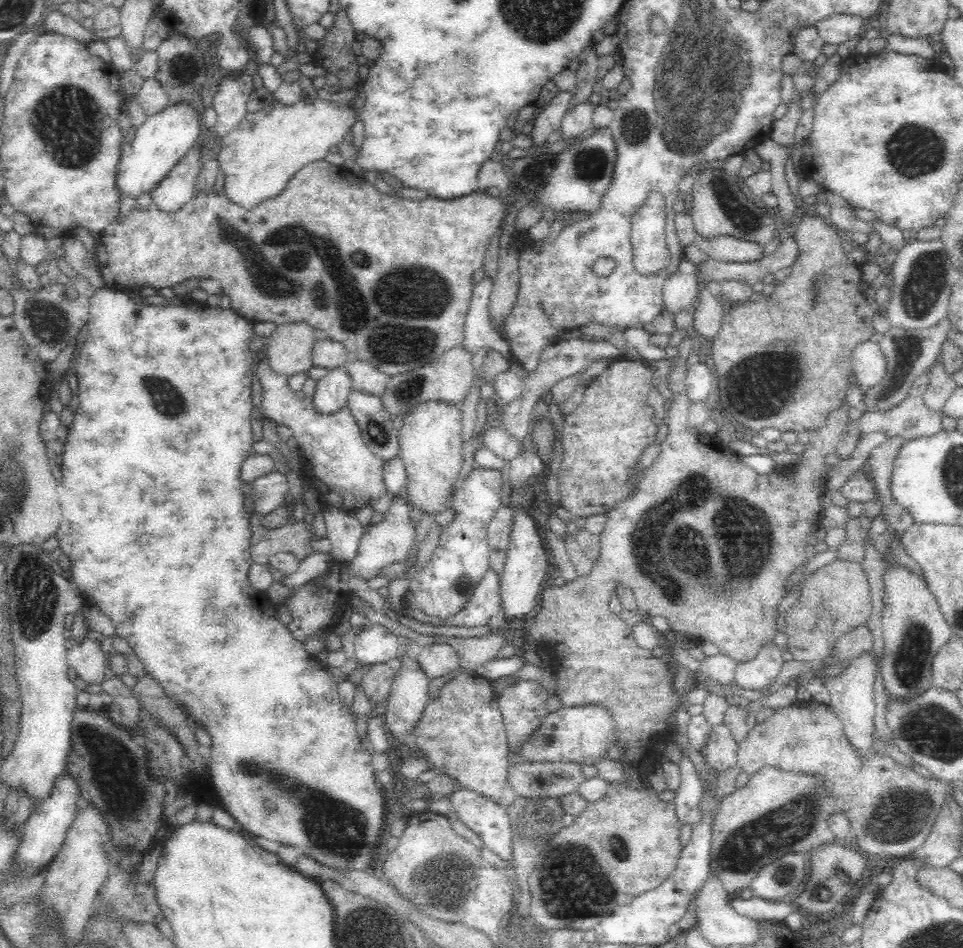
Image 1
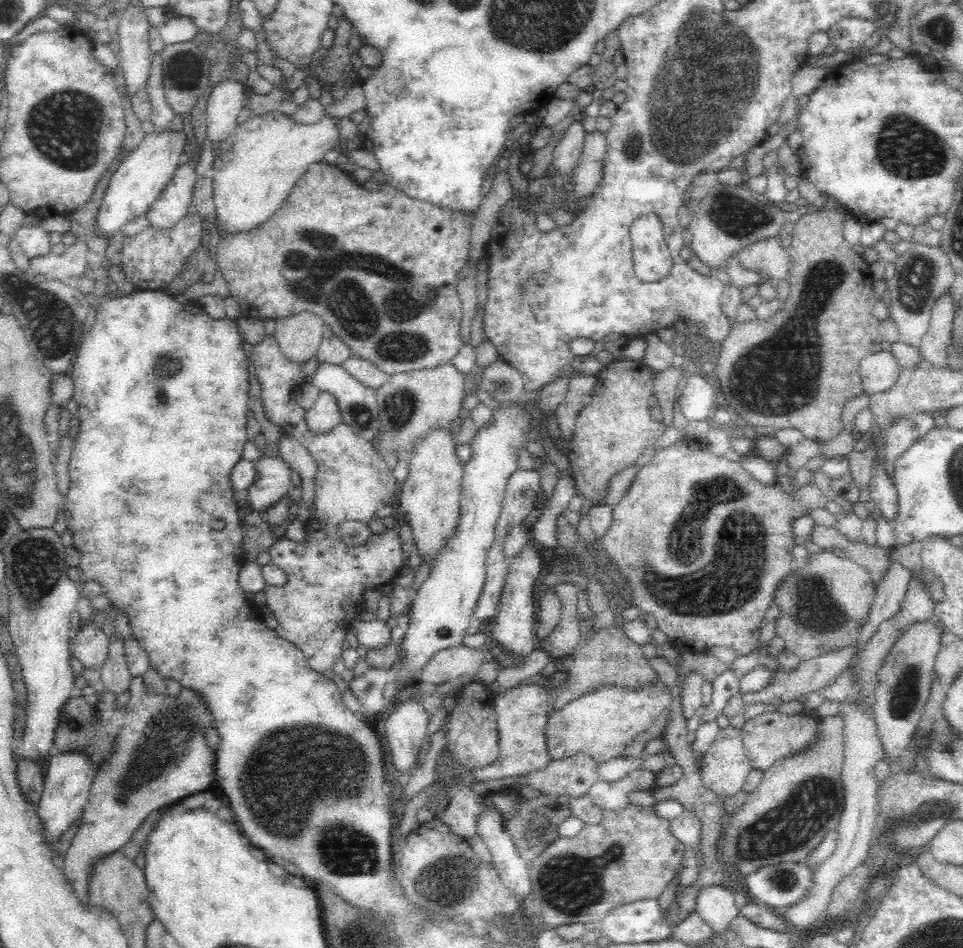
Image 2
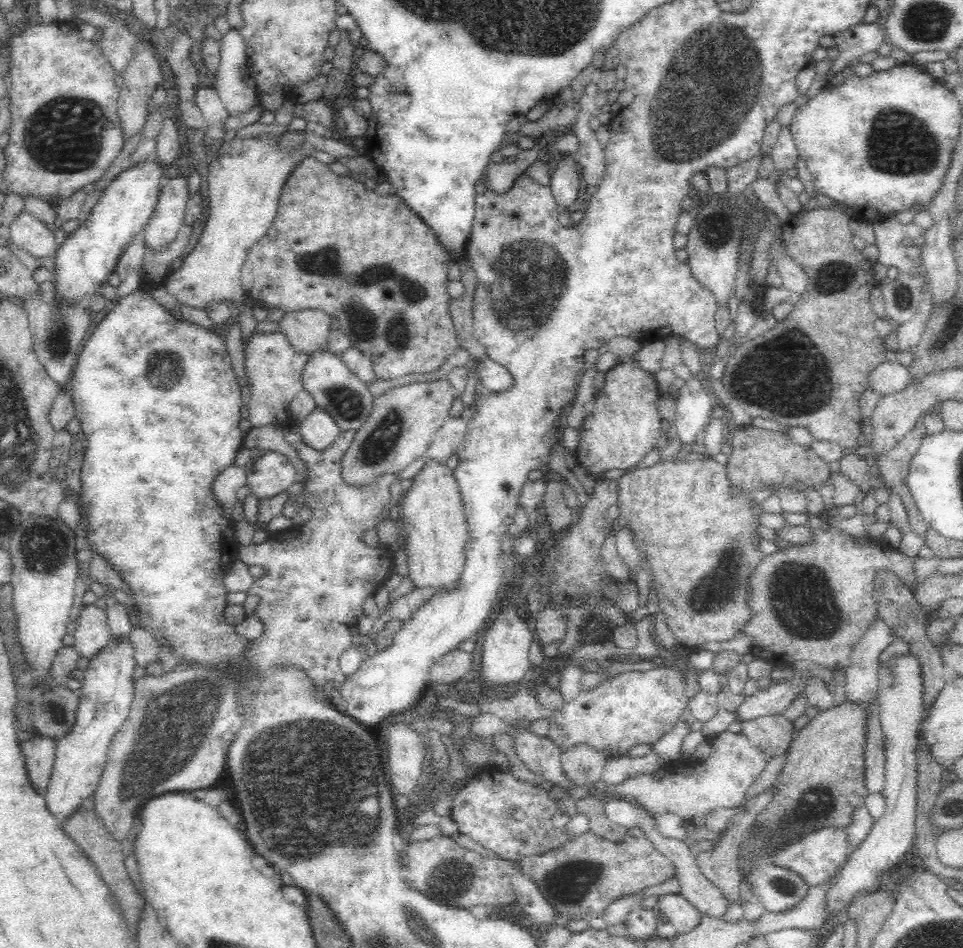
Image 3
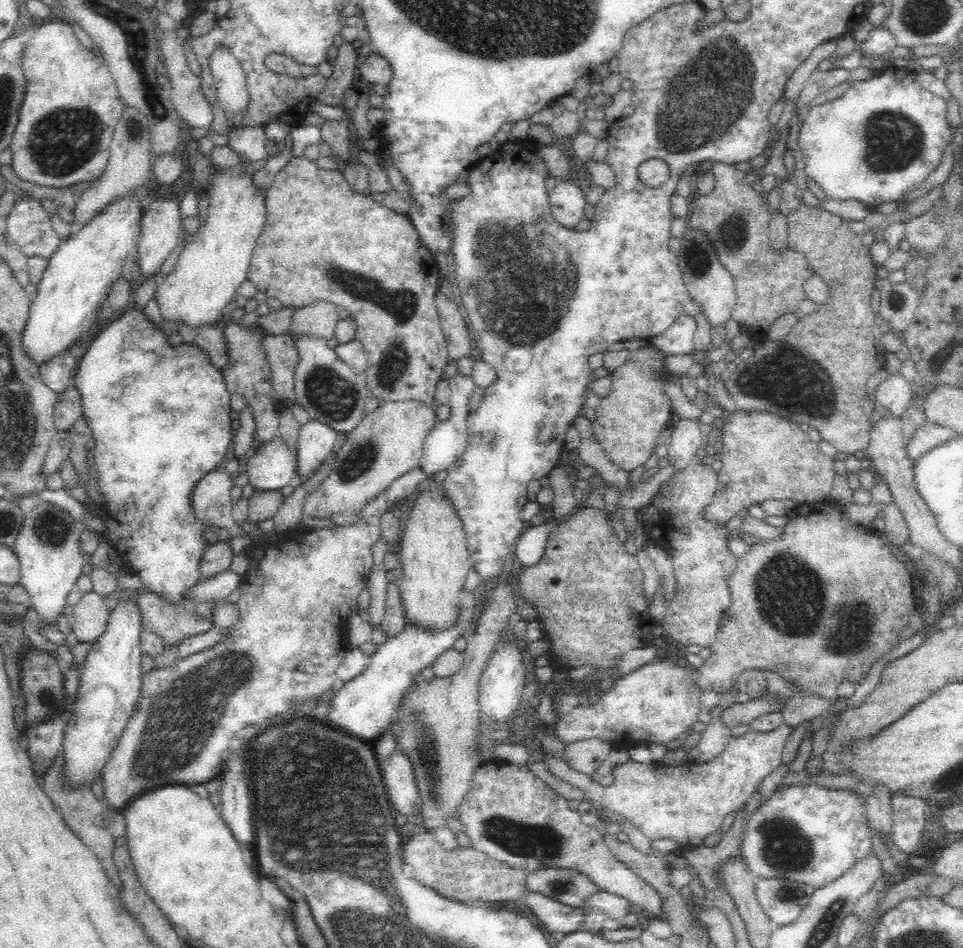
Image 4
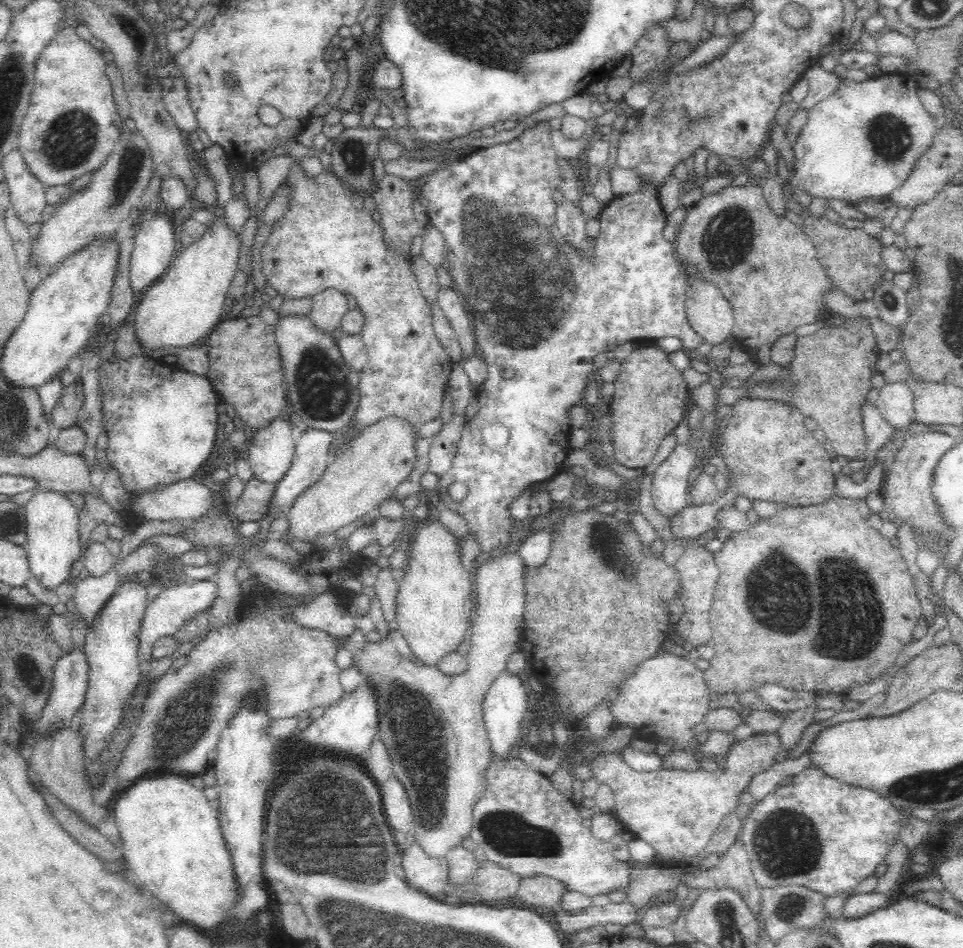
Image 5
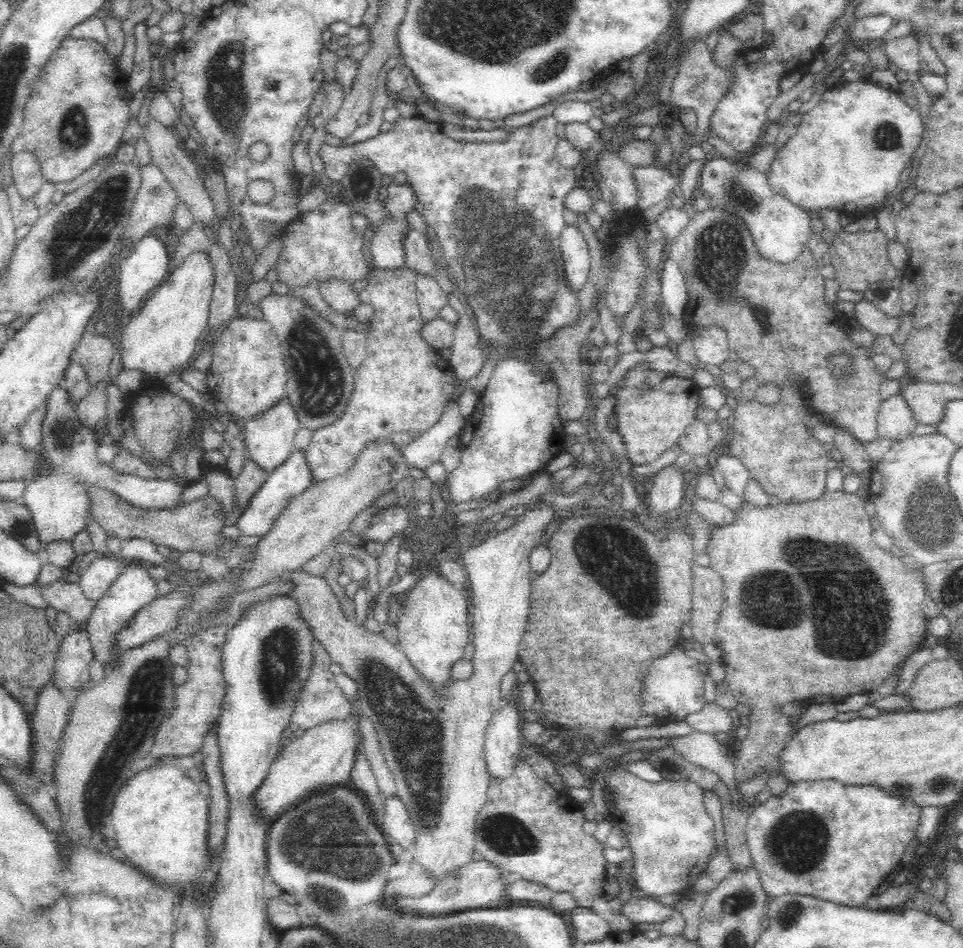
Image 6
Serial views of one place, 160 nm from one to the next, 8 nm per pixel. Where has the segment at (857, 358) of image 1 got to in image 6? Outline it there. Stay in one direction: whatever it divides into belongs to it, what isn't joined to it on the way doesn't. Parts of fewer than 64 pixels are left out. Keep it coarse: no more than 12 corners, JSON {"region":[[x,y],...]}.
{"region":[[902,392],[881,399],[878,436],[906,438],[918,422]]}

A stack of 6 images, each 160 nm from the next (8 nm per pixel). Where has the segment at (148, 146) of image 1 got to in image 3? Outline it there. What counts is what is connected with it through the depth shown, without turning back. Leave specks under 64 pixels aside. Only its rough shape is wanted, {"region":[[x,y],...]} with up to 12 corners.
{"region":[[154,155],[107,184],[54,255],[56,293],[86,303],[156,210]]}

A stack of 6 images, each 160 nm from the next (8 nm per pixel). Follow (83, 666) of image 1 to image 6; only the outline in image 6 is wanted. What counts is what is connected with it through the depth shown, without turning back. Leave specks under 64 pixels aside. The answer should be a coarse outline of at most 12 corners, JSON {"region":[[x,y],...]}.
{"region":[[119,556],[96,558],[81,574],[84,598],[101,600],[124,570]]}

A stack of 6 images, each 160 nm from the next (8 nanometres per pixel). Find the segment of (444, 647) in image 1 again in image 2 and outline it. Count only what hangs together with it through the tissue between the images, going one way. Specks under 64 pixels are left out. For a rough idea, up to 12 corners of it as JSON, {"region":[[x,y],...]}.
{"region":[[484,649],[440,650],[419,670],[433,686],[466,673],[480,680]]}

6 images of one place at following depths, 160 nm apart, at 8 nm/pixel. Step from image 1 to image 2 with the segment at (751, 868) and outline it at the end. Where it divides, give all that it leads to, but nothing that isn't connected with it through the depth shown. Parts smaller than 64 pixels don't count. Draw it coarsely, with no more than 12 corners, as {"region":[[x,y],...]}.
{"region":[[843,734],[762,774],[715,856],[744,878],[806,863],[843,809]]}

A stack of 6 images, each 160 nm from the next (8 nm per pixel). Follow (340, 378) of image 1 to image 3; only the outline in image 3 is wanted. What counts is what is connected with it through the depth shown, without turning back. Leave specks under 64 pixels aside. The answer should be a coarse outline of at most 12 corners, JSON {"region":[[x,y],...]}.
{"region":[[317,406],[298,424],[308,446],[321,451],[341,428],[326,407]]}

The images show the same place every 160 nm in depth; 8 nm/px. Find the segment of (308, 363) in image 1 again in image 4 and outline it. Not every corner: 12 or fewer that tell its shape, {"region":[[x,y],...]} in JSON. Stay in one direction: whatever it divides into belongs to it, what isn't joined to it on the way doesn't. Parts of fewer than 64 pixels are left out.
{"region":[[325,300],[293,309],[292,336],[335,336],[339,310]]}

